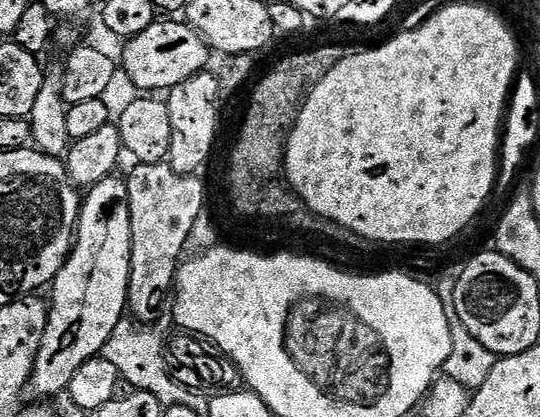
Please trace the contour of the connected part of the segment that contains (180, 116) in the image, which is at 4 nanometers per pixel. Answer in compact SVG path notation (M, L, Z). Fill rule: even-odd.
M211 71L199 72L194 78L186 78L167 93L166 103L170 110L170 150L167 164L178 174L190 176L199 173L200 167L212 156L216 144L216 131L220 128L219 78Z

